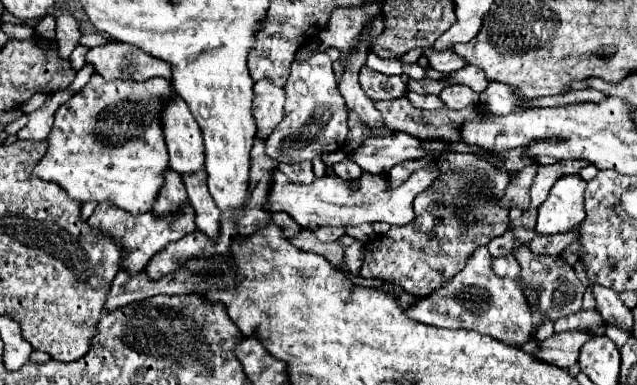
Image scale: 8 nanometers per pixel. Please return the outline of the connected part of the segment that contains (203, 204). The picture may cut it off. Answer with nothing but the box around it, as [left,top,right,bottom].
[182,171,220,241]

